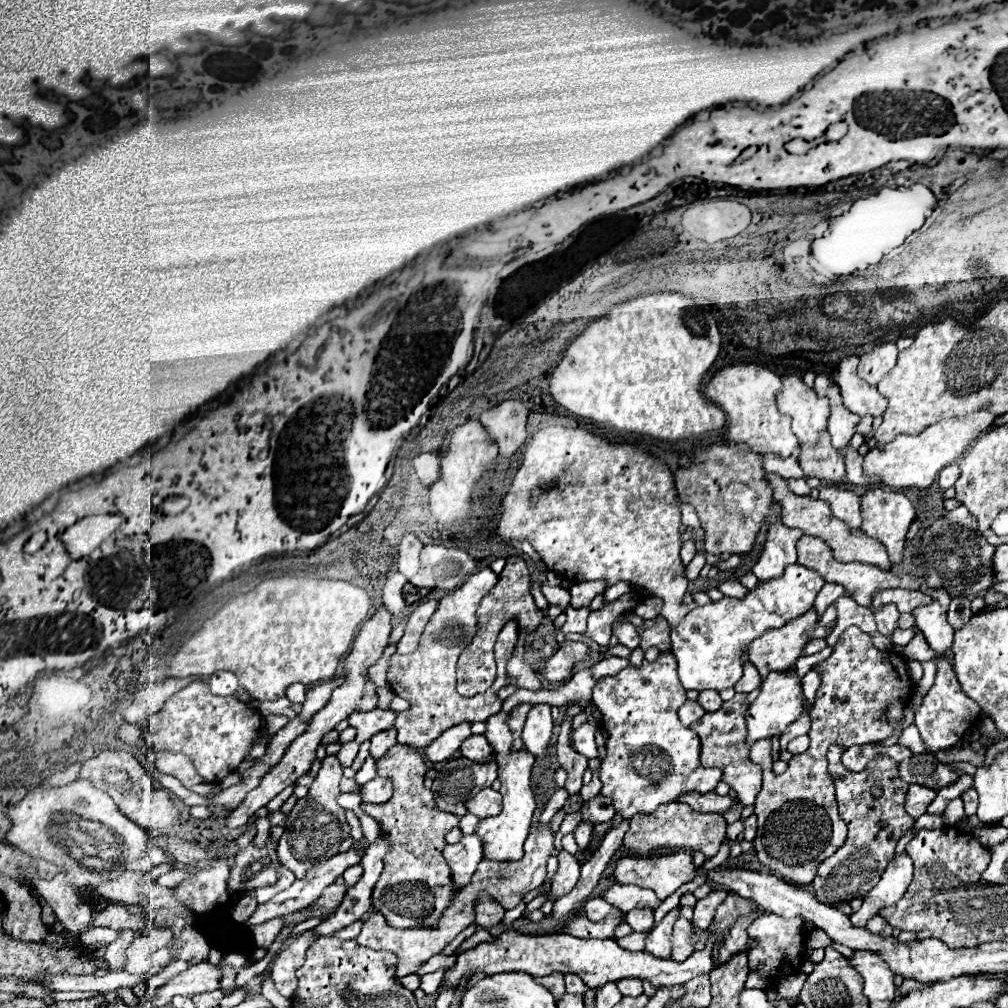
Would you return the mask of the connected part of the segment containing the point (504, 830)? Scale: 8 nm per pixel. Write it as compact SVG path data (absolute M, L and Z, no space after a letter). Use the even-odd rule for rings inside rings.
M498 713L492 715L486 725L486 739L492 745L494 753L496 753L496 761L498 761L498 779L502 781L500 793L502 793L502 803L504 809L498 817L490 817L478 823L476 827L476 835L482 839L484 843L484 859L488 861L500 861L500 863L510 863L510 861L520 861L524 857L522 845L530 833L530 825L532 825L532 813L536 809L536 801L534 801L534 793L530 787L530 773L532 773L532 765L534 765L534 757L532 753L528 753L526 749L520 751L512 751L512 733L506 725L508 715L506 713Z

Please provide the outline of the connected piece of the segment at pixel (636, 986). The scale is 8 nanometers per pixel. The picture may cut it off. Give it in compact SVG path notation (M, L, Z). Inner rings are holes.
M639 979L618 981L616 985L618 985L618 989L620 989L620 993L622 993L624 997L638 997L638 995L642 995L642 981Z

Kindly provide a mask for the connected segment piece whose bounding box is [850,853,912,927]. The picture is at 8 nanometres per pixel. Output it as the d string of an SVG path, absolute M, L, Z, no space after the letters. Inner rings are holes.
M906 853L894 855L878 885L864 897L862 907L850 915L852 925L866 927L866 921L886 905L894 905L912 883L912 859Z

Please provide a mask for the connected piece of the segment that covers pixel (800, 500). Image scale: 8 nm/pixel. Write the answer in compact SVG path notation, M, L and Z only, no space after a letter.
M766 473L764 475L766 481L772 485L772 491L774 491L774 501L780 505L780 519L786 527L794 527L794 529L800 529L804 535L810 535L810 537L818 537L822 539L830 549L832 549L832 555L836 557L836 561L844 561L844 563L852 563L852 561L860 561L860 563L868 563L868 565L876 565L880 569L890 569L890 561L888 561L888 555L886 555L886 549L884 545L880 545L880 541L868 537L866 533L862 533L860 529L850 529L848 525L844 525L840 519L836 519L830 511L830 505L828 501L822 501L822 499L810 499L810 497L800 497L800 495L794 495L786 481L780 477L780 475L774 475L774 473Z

